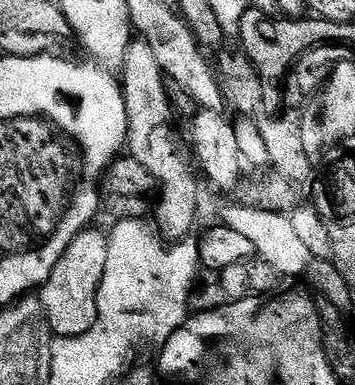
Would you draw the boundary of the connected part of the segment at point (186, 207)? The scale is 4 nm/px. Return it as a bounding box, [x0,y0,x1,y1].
[121,36,200,244]

